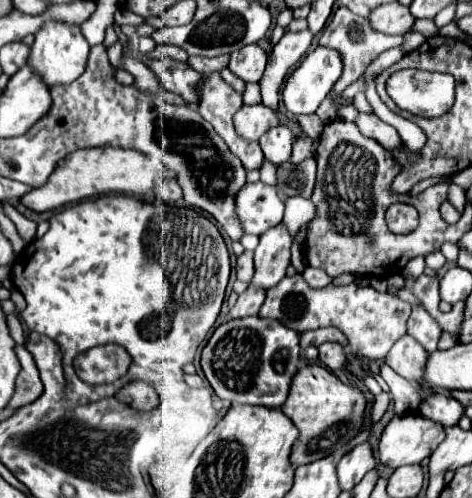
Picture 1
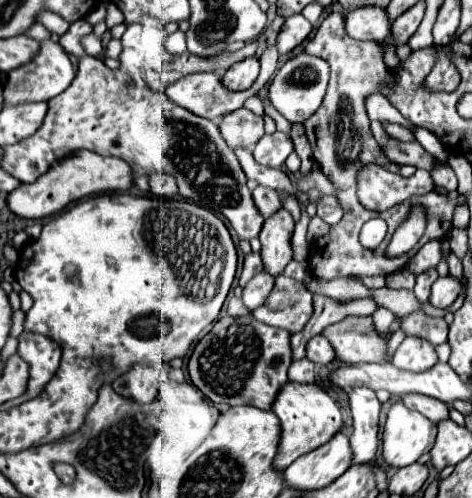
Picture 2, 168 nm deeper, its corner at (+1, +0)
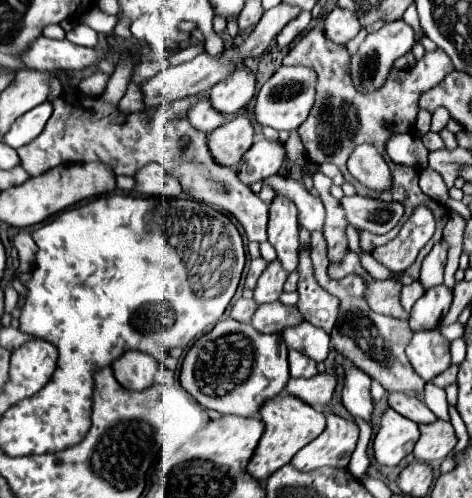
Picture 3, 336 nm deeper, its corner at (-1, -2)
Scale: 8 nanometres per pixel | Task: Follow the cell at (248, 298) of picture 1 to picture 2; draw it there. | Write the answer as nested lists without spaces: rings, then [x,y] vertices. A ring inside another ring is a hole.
[[[259,272],[255,278],[251,278],[251,282],[243,288],[243,304],[247,306],[249,312],[253,312],[257,306],[261,306],[267,300],[267,294],[271,292],[273,286],[273,278],[267,272]]]

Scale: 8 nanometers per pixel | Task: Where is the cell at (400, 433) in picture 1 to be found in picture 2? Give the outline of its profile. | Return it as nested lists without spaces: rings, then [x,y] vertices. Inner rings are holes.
[[[397,402],[391,406],[387,414],[387,426],[383,428],[383,458],[389,466],[395,466],[395,468],[413,464],[433,448],[435,436],[437,436],[437,424],[433,424],[423,414],[409,410],[401,402]]]

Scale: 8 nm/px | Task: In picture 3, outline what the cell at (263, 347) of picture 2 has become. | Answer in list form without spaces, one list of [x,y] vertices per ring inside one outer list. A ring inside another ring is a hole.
[[[233,318],[221,320],[211,332],[201,336],[181,364],[181,386],[207,410],[257,418],[259,408],[277,396],[289,380],[287,348],[279,334],[261,334],[251,324]]]

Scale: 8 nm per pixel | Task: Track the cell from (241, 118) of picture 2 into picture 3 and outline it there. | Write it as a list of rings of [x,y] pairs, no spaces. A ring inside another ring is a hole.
[[[235,116],[233,120],[225,122],[209,136],[209,154],[213,162],[221,166],[237,166],[243,154],[251,148],[255,138],[255,130],[245,116]]]

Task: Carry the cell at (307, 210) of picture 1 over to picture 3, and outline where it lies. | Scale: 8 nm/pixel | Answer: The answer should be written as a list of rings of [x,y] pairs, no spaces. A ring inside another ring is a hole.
[[[345,196],[341,204],[351,226],[373,234],[387,234],[405,214],[405,206],[399,202],[383,202],[367,196]]]

